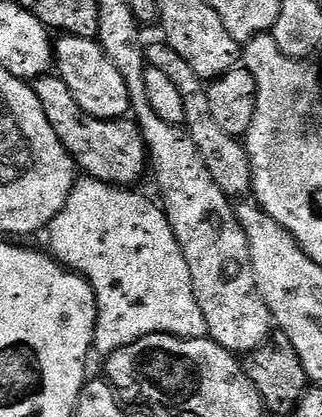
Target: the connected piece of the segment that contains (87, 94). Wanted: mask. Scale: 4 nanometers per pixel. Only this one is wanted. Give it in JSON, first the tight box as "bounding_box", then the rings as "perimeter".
{"bounding_box":[55,35,130,121],"perimeter":[[[61,35],[55,41],[55,73],[63,79],[75,97],[75,103],[87,111],[87,115],[98,117],[104,121],[115,121],[124,118],[130,112],[127,83],[119,71],[115,71],[115,63],[107,59],[100,44],[94,39]]]}

